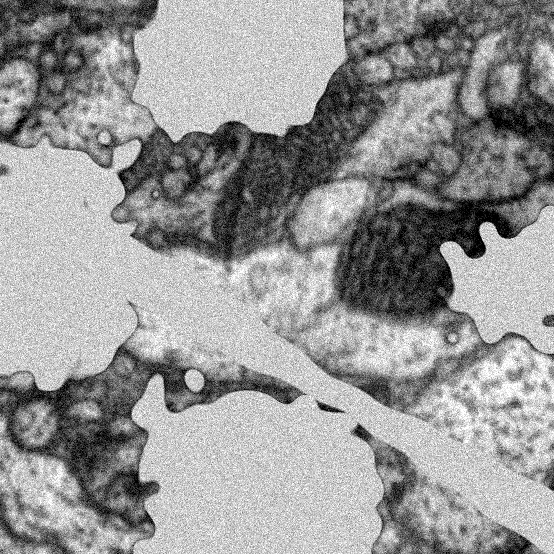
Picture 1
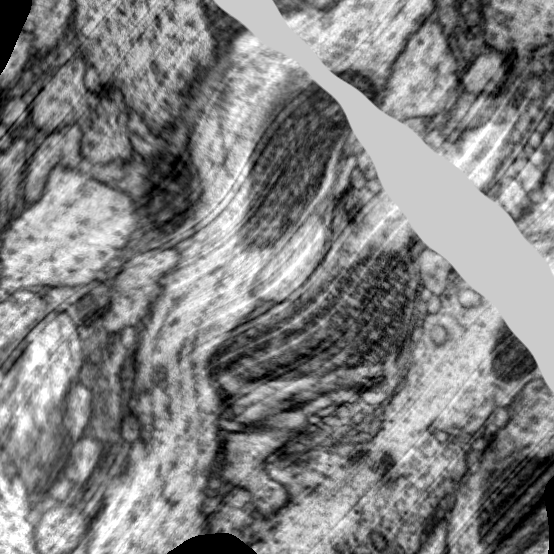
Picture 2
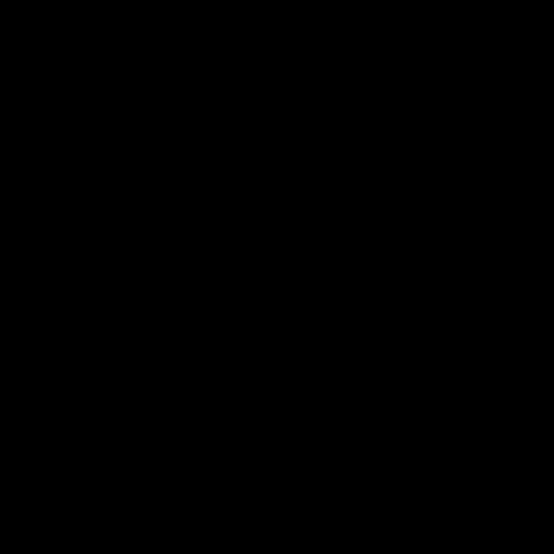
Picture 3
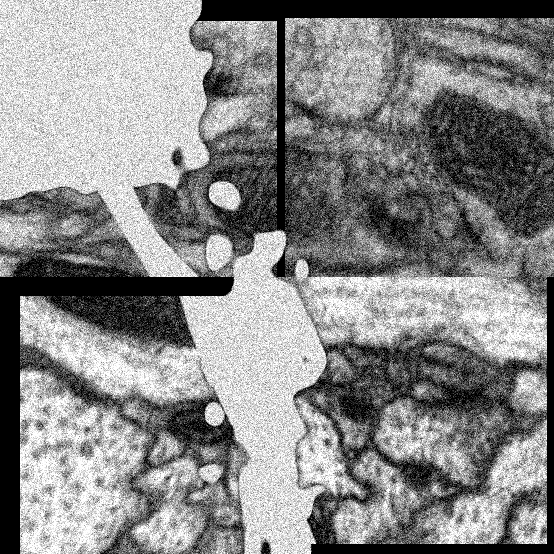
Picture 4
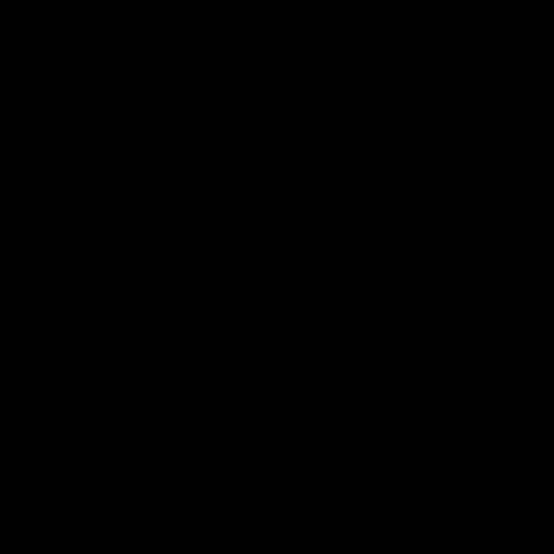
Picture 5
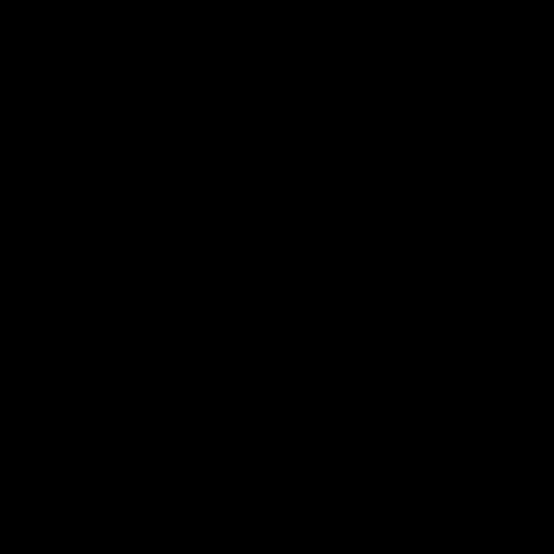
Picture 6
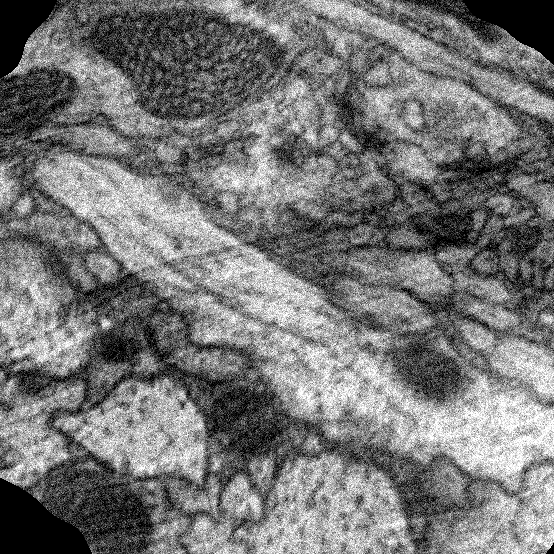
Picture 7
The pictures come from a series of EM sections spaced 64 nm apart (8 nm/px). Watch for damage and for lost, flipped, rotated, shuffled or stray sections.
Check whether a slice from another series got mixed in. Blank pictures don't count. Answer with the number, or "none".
none

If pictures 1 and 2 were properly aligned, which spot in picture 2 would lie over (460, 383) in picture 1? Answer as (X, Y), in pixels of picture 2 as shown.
(172, 83)

